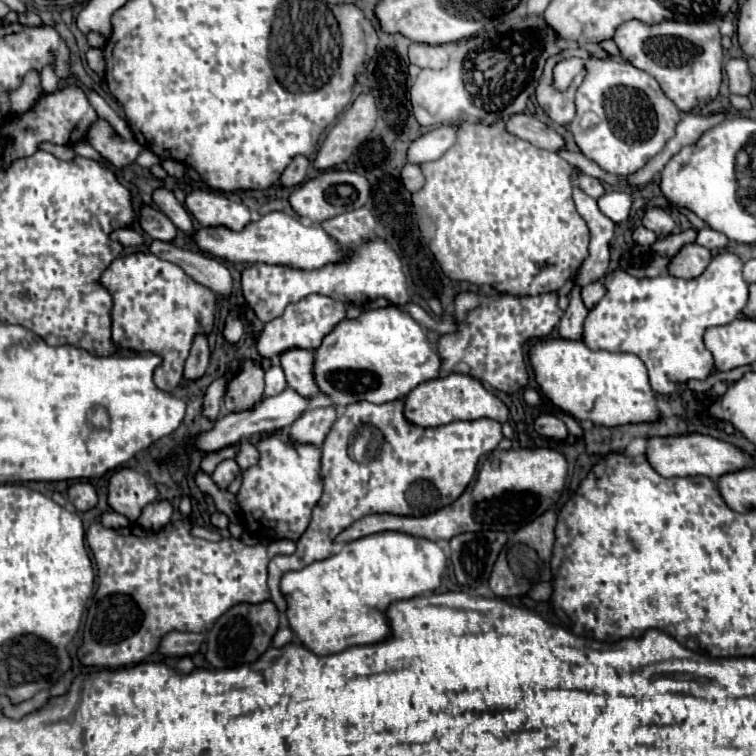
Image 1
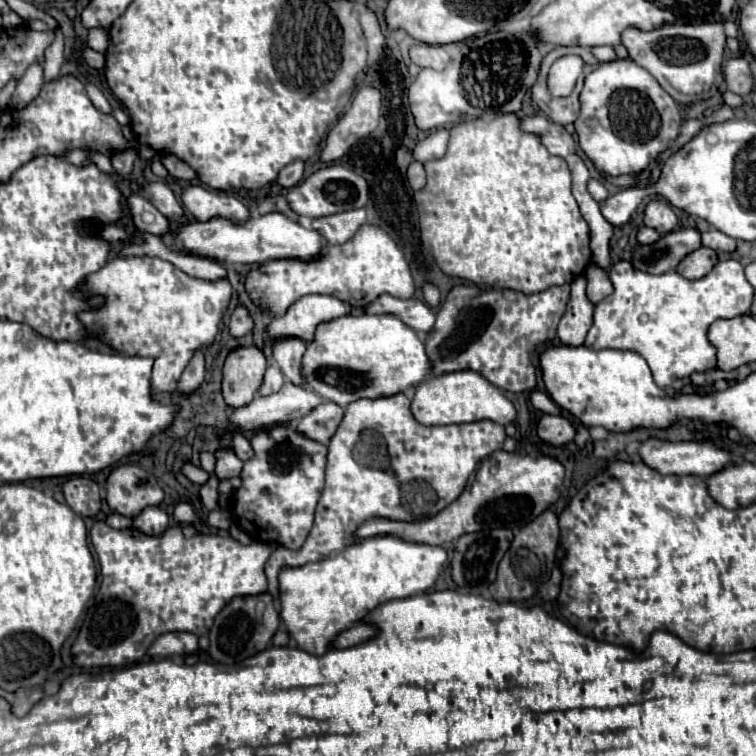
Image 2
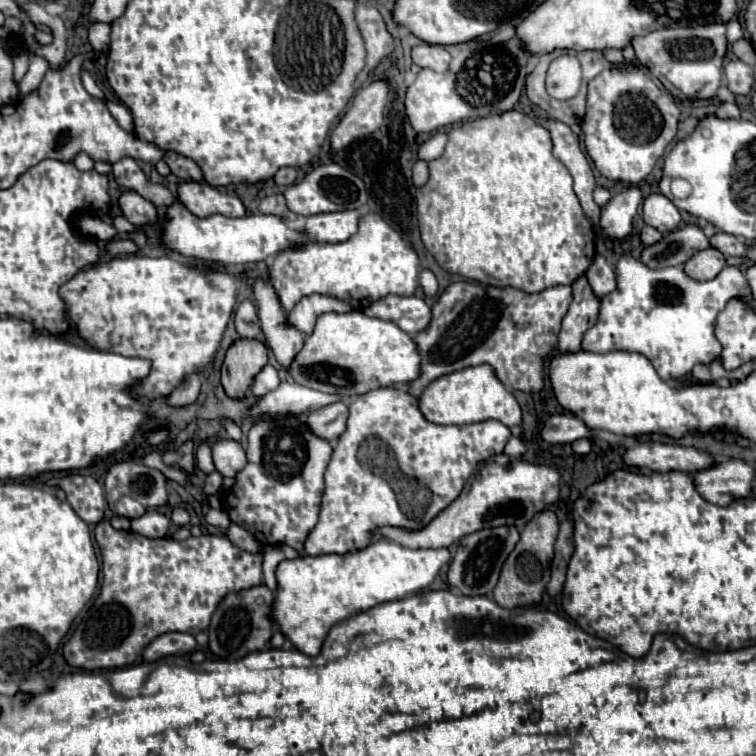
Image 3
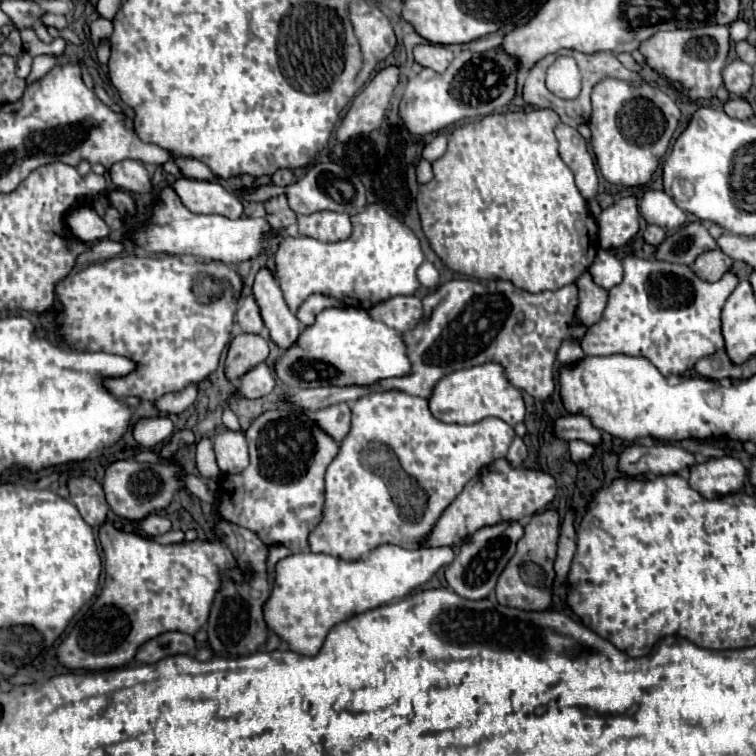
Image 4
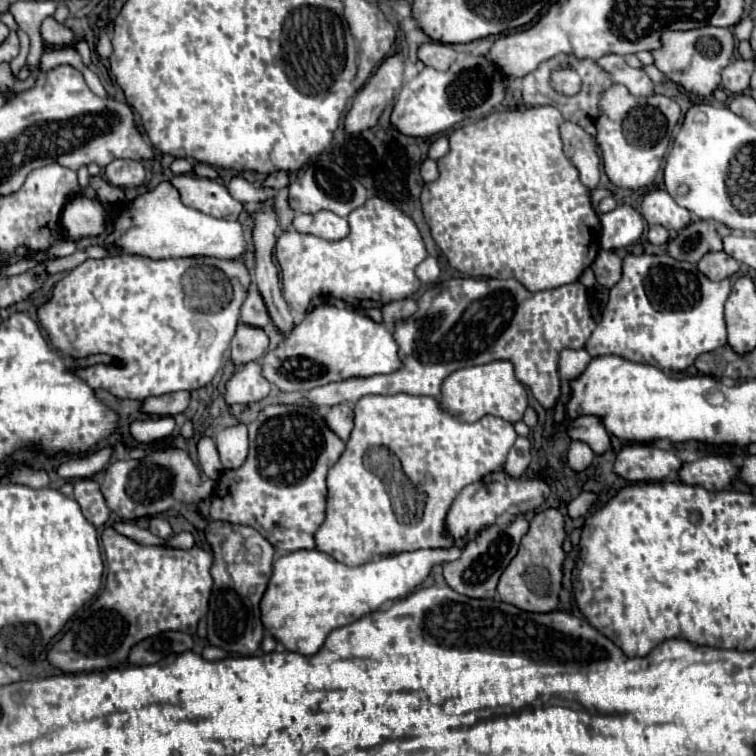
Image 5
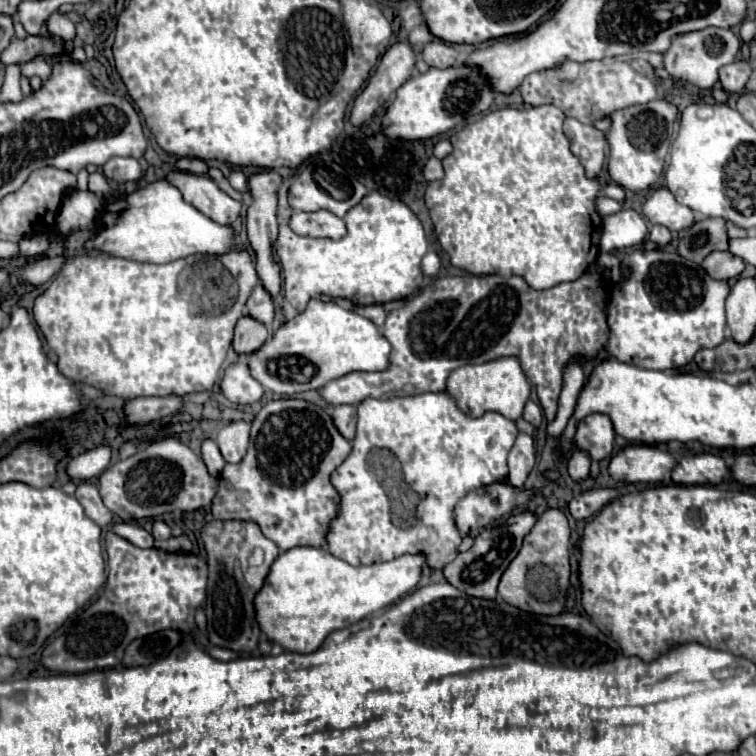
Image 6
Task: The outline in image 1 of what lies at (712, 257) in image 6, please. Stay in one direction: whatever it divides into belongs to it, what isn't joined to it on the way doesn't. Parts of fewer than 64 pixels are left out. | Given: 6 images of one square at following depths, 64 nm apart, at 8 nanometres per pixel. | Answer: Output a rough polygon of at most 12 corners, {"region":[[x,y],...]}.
{"region":[[684,244],[668,274],[696,278],[706,270],[710,250]]}

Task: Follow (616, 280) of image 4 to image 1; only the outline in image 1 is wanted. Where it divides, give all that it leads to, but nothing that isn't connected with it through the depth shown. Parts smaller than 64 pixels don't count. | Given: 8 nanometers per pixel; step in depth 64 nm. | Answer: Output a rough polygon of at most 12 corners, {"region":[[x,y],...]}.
{"region":[[600,282],[584,286],[582,296],[584,306],[596,306],[604,296],[604,286]]}

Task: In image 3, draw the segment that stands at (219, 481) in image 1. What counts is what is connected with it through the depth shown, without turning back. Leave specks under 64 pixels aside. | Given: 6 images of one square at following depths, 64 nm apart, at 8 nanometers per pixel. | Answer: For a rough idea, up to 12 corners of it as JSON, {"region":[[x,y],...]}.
{"region":[[234,440],[212,446],[214,466],[222,476],[236,476],[246,452]]}

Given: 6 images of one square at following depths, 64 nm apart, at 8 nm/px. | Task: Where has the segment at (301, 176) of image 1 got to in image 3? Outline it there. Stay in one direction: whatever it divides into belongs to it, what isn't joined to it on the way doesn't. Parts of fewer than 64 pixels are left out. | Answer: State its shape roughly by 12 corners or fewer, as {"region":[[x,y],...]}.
{"region":[[280,168],[274,176],[278,186],[290,186],[298,178],[298,168]]}

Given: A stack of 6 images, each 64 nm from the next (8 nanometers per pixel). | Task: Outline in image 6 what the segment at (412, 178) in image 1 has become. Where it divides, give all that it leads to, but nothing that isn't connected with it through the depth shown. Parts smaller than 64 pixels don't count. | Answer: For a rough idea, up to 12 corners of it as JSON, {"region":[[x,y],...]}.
{"region":[[432,158],[424,166],[426,180],[440,180],[444,176],[438,158]]}

